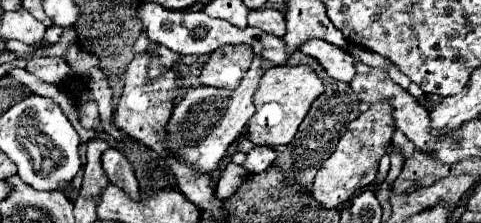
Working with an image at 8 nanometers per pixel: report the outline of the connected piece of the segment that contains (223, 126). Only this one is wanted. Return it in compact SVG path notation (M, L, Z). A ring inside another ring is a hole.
M254 57L250 71L236 89L216 89L216 87L192 87L186 91L186 97L174 107L174 115L168 121L168 149L176 157L194 165L196 171L212 173L218 169L220 159L232 141L240 137L248 119L254 115L252 95L262 77L260 69L262 57Z

